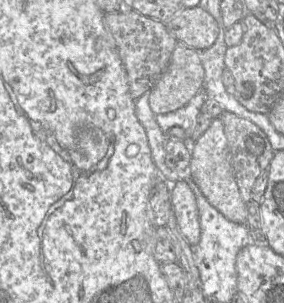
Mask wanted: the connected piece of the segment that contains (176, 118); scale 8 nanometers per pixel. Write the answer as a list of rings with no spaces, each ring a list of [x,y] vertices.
[[[201,90],[180,109],[165,114],[156,114],[156,120],[164,132],[168,132],[172,127],[179,126],[187,134],[187,140],[191,139],[196,120],[201,113],[201,107],[207,98],[207,94]]]

